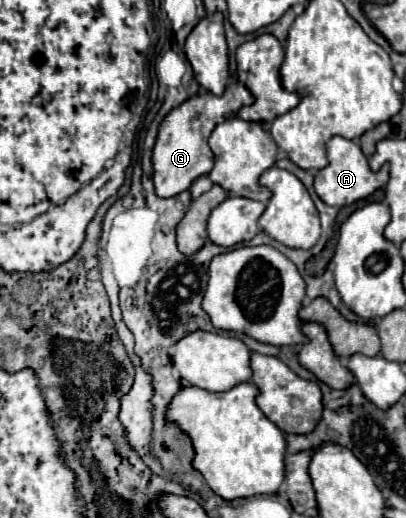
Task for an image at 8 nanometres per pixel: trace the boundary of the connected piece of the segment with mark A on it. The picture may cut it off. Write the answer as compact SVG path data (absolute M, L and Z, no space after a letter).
M334 136L328 144L328 166L318 170L314 176L314 190L316 194L330 206L346 206L356 200L370 196L374 190L382 188L388 182L388 170L382 168L380 172L372 172L368 166L368 158L362 154L360 146L352 140L342 136Z

